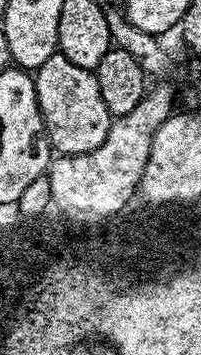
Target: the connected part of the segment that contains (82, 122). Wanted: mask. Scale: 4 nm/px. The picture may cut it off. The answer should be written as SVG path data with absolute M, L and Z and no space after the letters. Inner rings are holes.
M56 53L52 57L48 57L48 61L44 61L42 67L37 68L34 84L42 120L46 126L46 138L50 140L51 148L58 155L92 153L92 149L100 149L100 145L104 145L110 132L112 116L108 113L108 105L104 105L104 97L100 95L100 85L96 81L93 71L80 69L80 65L72 65L72 61L68 61L68 57Z

